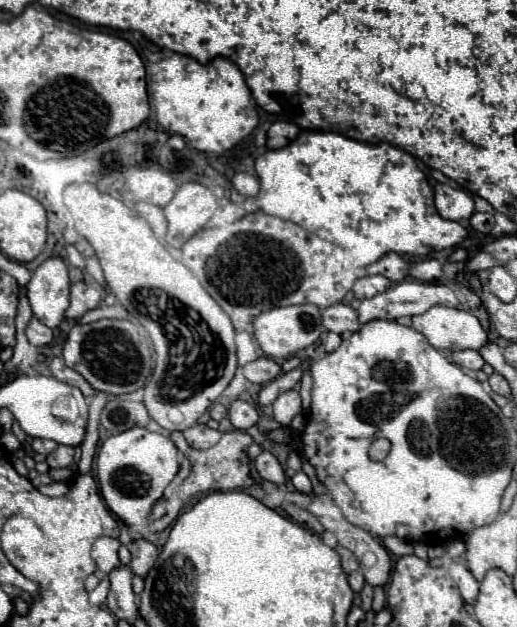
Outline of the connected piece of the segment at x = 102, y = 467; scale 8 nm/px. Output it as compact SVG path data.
M133 427L109 437L95 458L97 480L107 507L125 525L145 525L153 505L163 497L165 487L179 473L179 451L175 443L161 433Z

